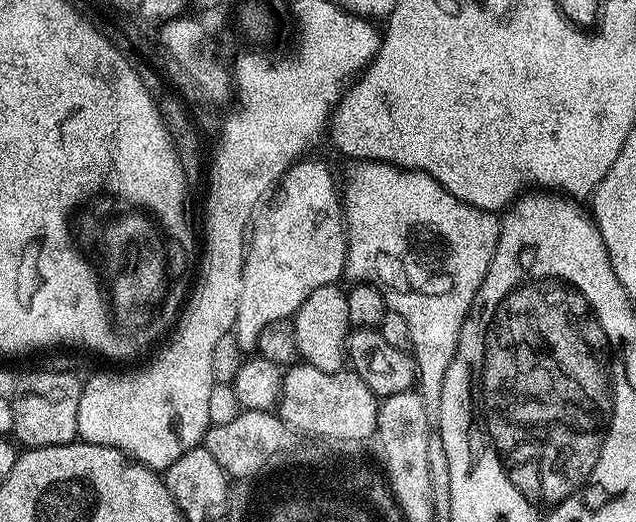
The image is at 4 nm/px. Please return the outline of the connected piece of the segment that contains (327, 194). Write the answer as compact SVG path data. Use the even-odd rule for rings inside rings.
M302 158L290 167L281 178L277 200L252 224L243 271L243 297L239 297L239 313L232 329L245 351L256 348L259 333L267 325L296 315L299 305L315 289L336 284L337 278L345 275L349 237L339 183L337 187L327 164L313 158Z

